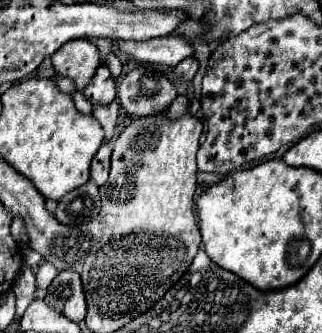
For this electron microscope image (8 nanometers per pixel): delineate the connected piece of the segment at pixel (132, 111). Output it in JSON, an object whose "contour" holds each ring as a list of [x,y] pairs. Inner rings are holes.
{"contour":[[[124,74],[120,84],[118,84],[118,102],[124,108],[128,116],[154,116],[162,114],[170,108],[172,100],[176,98],[176,86],[168,78],[158,78],[158,80],[130,80],[130,74]]]}

